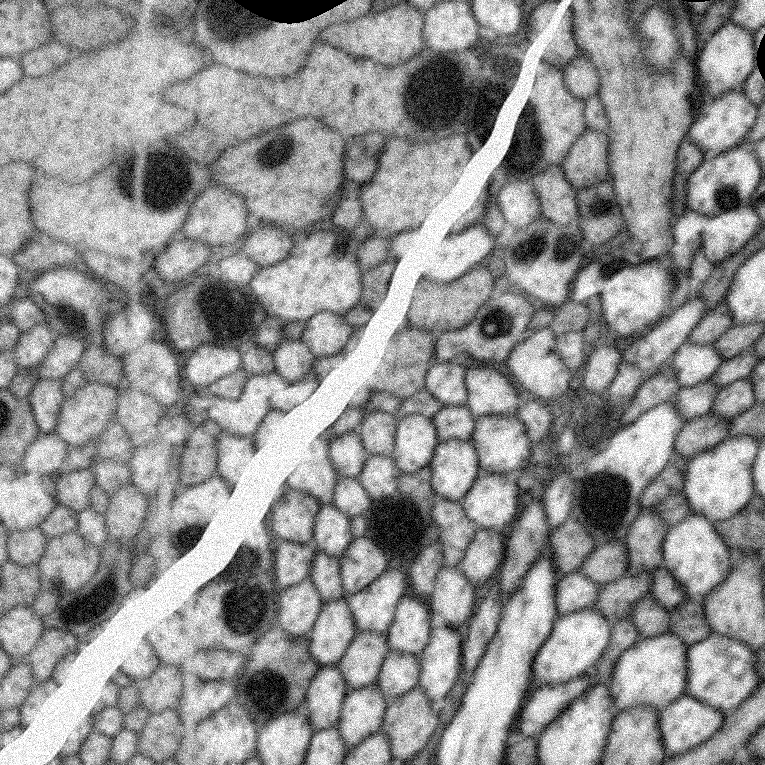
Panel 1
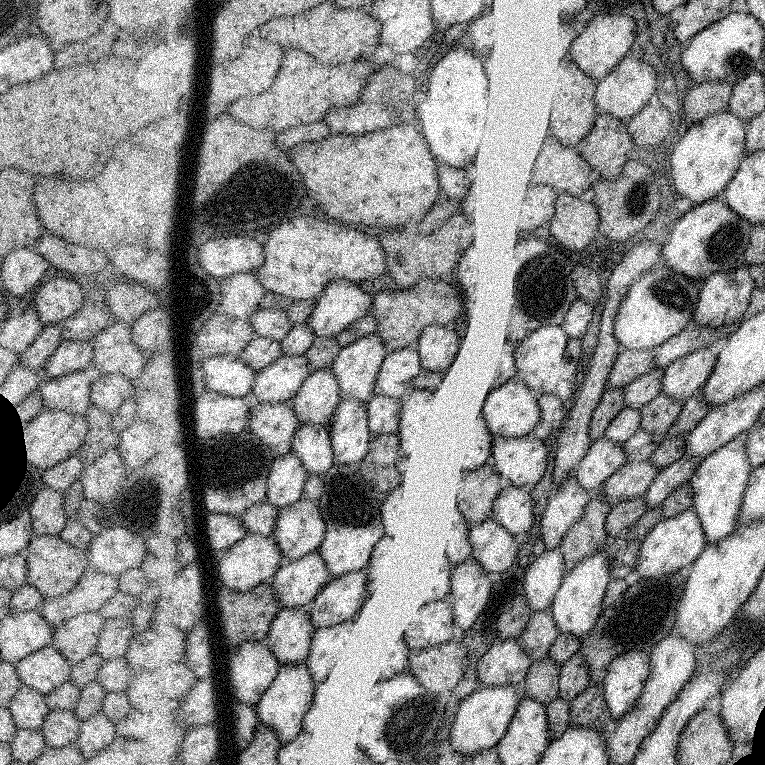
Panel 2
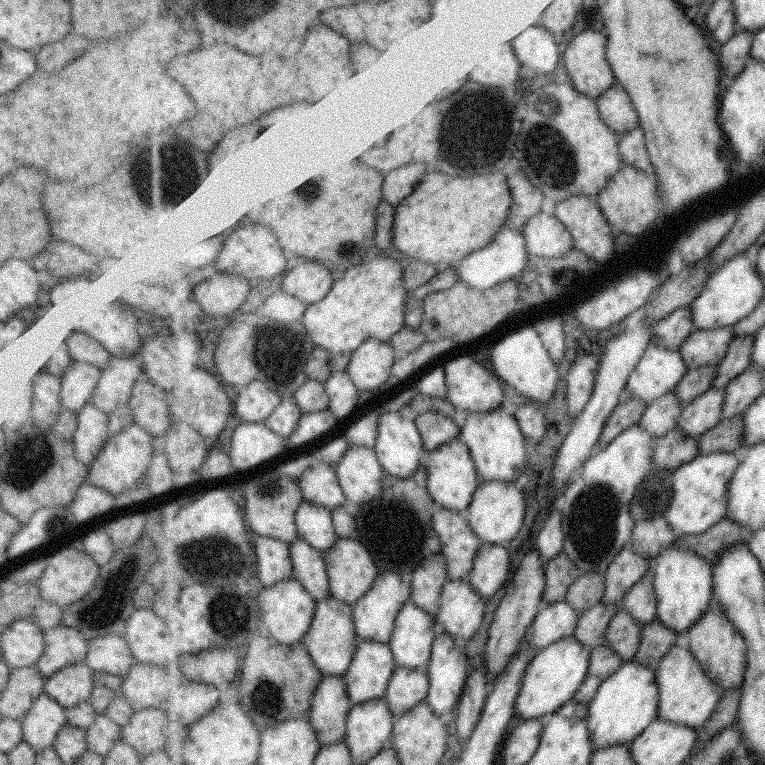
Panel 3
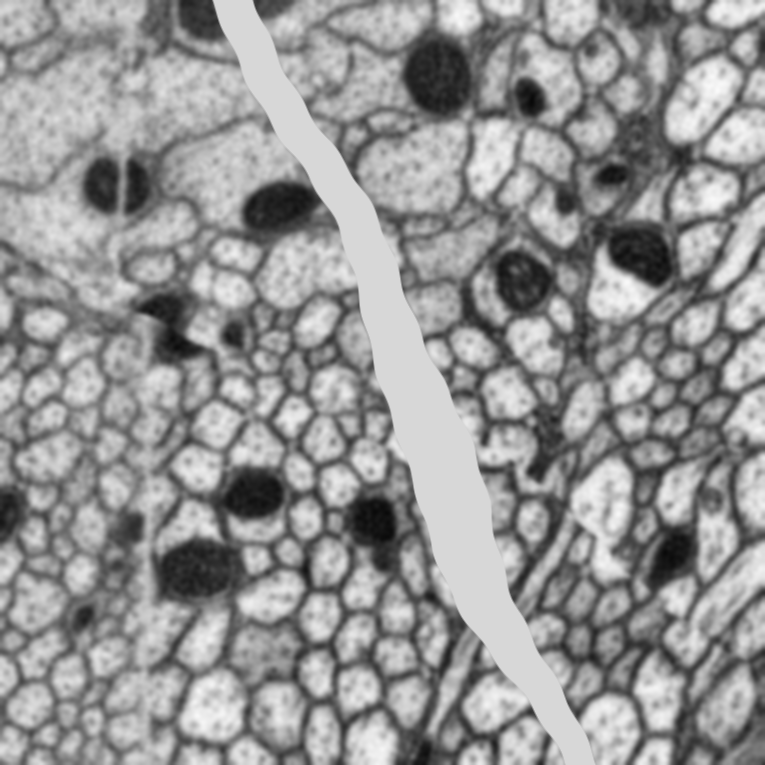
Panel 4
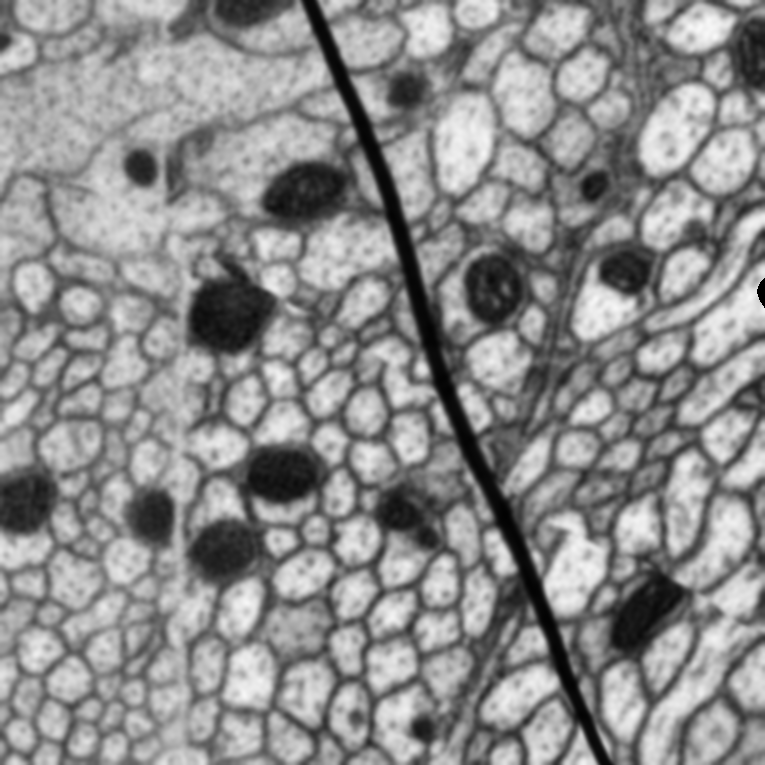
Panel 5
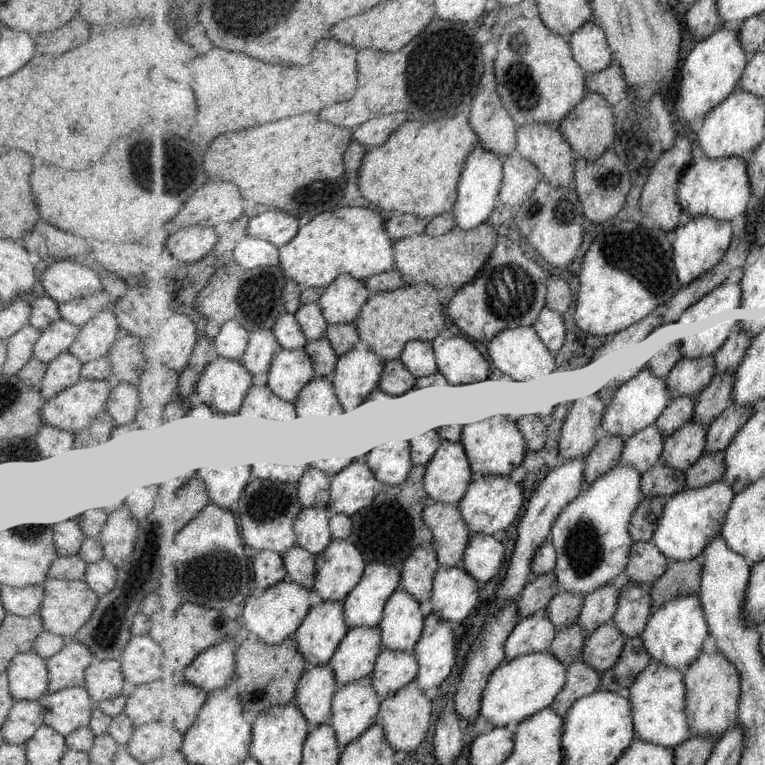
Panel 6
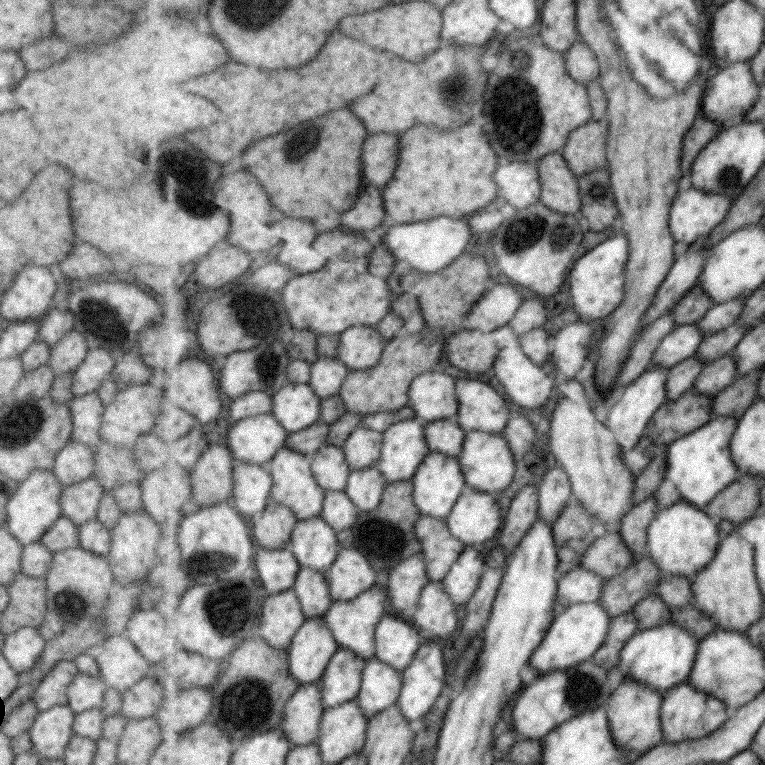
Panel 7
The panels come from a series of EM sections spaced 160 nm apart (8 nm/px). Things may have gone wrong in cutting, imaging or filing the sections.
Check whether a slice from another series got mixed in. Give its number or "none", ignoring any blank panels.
none

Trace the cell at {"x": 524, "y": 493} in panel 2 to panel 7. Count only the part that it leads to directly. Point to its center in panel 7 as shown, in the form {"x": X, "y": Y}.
{"x": 464, "y": 581}

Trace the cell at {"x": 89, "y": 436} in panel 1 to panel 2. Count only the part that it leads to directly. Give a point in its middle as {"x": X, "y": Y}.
{"x": 52, "y": 436}

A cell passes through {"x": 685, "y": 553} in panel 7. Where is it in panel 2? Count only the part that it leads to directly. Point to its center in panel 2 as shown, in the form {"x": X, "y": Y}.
{"x": 673, "y": 664}

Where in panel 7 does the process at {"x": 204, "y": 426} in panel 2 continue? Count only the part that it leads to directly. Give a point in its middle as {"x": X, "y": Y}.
{"x": 294, "y": 485}

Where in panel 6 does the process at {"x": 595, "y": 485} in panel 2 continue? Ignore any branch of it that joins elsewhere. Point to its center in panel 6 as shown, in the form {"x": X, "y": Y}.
{"x": 645, "y": 450}

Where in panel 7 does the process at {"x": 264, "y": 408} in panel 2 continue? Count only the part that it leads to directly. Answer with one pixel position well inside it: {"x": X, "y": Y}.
{"x": 339, "y": 510}

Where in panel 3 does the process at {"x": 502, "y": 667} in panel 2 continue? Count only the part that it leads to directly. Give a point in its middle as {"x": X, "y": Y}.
{"x": 557, "y": 622}

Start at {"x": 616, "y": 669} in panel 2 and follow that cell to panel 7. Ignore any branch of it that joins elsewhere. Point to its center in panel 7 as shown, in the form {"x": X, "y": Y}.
{"x": 729, "y": 666}

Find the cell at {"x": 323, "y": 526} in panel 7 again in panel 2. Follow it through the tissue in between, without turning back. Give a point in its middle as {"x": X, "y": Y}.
{"x": 289, "y": 479}

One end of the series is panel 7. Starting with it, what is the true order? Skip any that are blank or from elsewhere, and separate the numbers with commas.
7, 1, 3, 6, 4, 5, 2

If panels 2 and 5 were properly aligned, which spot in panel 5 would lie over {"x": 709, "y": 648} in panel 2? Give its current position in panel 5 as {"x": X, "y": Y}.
{"x": 710, "y": 656}

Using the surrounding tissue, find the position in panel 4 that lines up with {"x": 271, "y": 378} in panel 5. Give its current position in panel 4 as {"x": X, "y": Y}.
{"x": 240, "y": 395}

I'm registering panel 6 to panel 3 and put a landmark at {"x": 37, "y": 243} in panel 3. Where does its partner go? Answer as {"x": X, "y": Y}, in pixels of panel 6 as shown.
{"x": 33, "y": 225}

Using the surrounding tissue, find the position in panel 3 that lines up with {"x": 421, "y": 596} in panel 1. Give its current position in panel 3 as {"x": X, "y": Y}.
{"x": 421, "y": 619}

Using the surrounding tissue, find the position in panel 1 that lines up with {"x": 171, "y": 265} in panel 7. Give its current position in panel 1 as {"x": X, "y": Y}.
{"x": 135, "y": 255}

